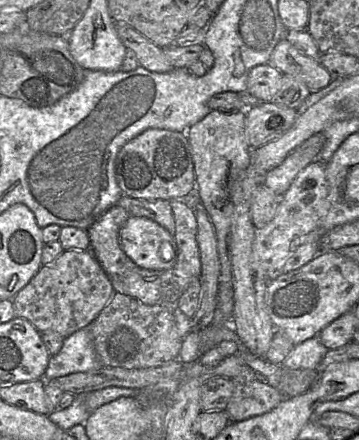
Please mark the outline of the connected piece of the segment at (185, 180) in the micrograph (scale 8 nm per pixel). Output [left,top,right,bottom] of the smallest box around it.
[115,129,196,200]

